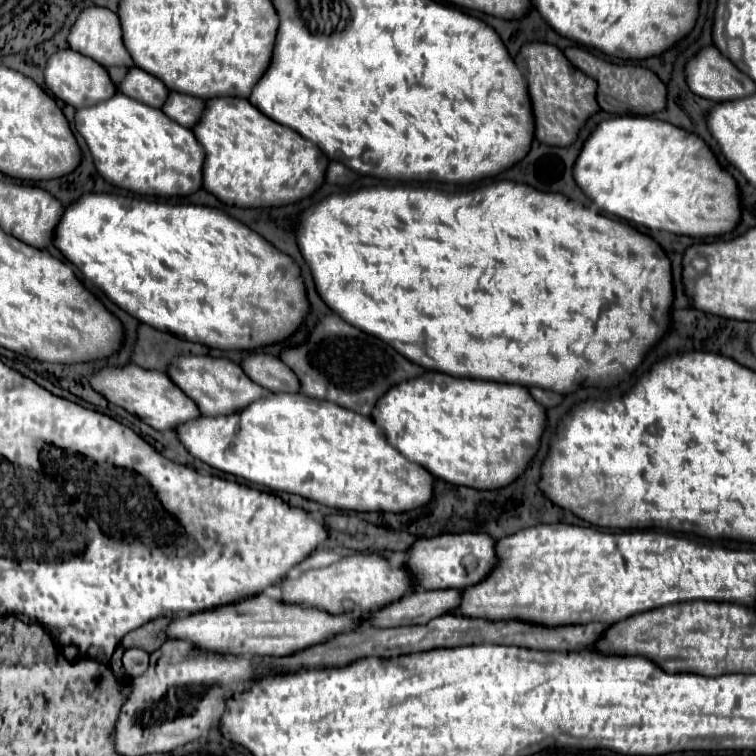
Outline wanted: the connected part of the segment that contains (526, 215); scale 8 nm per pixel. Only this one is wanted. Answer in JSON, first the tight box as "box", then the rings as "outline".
{"box":[293,181,673,393],"outline":[[[497,181],[467,193],[445,193],[439,189],[425,187],[365,187],[351,193],[333,193],[311,207],[303,209],[293,219],[295,243],[311,269],[315,289],[319,297],[333,309],[341,319],[377,335],[377,339],[393,345],[393,349],[405,359],[421,365],[425,369],[437,369],[453,377],[475,377],[485,381],[517,383],[523,387],[541,387],[557,393],[571,393],[581,385],[607,387],[621,383],[629,371],[633,371],[647,349],[651,349],[657,339],[669,327],[669,307],[673,301],[671,287],[671,263],[663,249],[647,235],[629,227],[623,221],[609,219],[579,203],[561,197],[559,193],[543,193],[523,183]]]}

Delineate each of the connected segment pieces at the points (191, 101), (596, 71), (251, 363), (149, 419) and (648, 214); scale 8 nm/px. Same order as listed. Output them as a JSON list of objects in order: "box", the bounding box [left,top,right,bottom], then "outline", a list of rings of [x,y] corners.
[{"box":[161,91,205,127],"outline":[[[171,91],[165,105],[161,107],[161,111],[165,115],[169,115],[169,119],[177,121],[179,125],[183,127],[193,127],[201,115],[201,107],[205,105],[203,99],[199,97],[193,97],[193,95],[181,95],[181,93],[175,93]]]},{"box":[563,47,667,115],"outline":[[[567,47],[563,53],[577,69],[597,81],[597,103],[603,111],[613,115],[651,115],[665,109],[667,89],[653,71],[639,65],[613,65],[581,47]]]},{"box":[241,353,299,393],"outline":[[[251,353],[241,361],[241,369],[249,375],[251,381],[269,389],[269,391],[283,391],[283,393],[297,393],[299,383],[293,371],[279,359],[267,353]]]},{"box":[89,363,199,431],"outline":[[[133,363],[123,365],[123,367],[121,365],[107,365],[107,367],[91,373],[89,385],[95,393],[103,395],[109,403],[123,407],[125,411],[139,417],[141,421],[145,421],[147,425],[151,425],[157,431],[173,429],[179,423],[199,417],[199,409],[195,407],[195,403],[191,403],[187,395],[177,391],[173,381],[169,381],[169,377],[163,375],[161,371],[147,371],[147,369],[133,365]]]},{"box":[573,117,739,237],"outline":[[[611,117],[601,121],[589,133],[573,163],[573,181],[599,211],[611,213],[619,219],[647,229],[659,229],[689,237],[709,237],[729,233],[739,221],[737,183],[727,171],[719,167],[705,141],[659,119]]]}]

